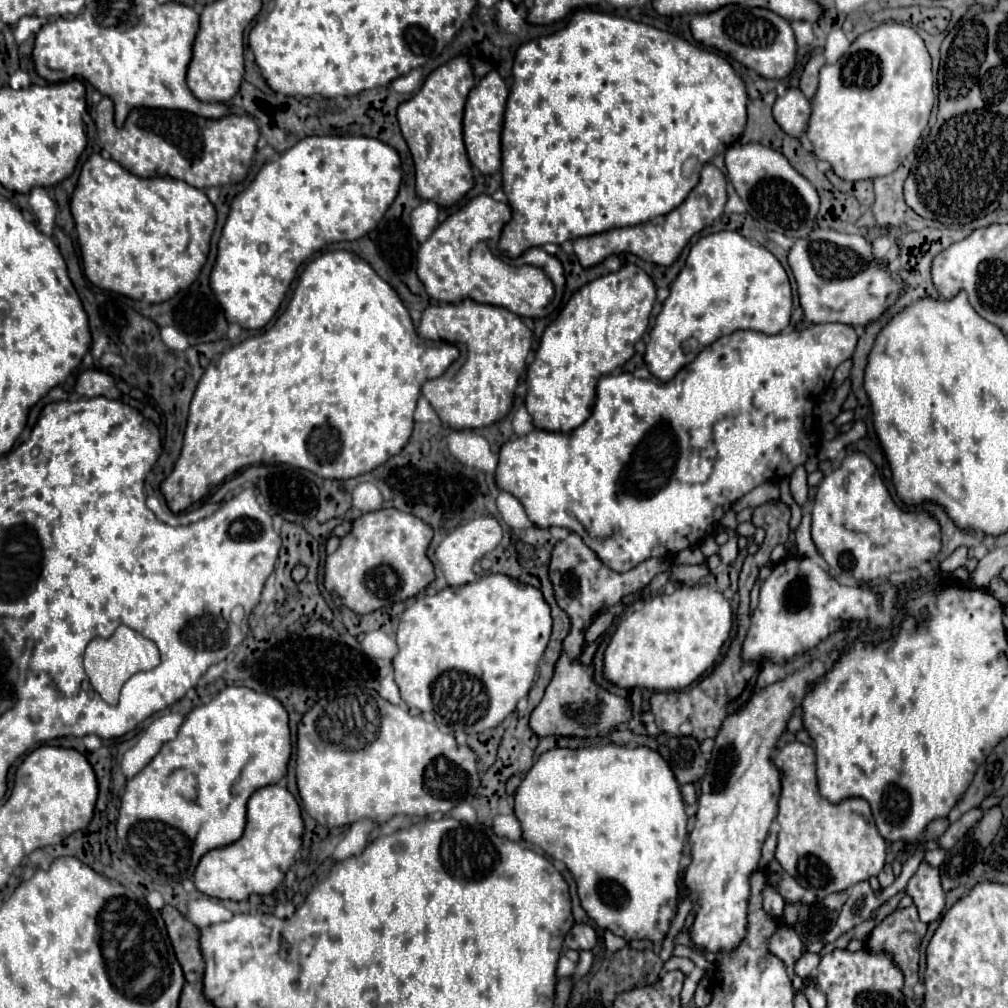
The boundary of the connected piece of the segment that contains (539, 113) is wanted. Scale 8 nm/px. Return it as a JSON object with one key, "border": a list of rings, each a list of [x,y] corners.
{"border":[[[578,10],[568,26],[560,32],[522,44],[516,52],[512,74],[514,86],[508,96],[502,130],[502,188],[512,206],[512,220],[504,226],[500,238],[500,250],[510,258],[518,258],[532,246],[544,246],[548,242],[562,244],[566,240],[600,234],[604,230],[620,226],[638,226],[654,220],[660,214],[672,212],[676,206],[680,206],[680,202],[684,202],[684,198],[700,180],[702,166],[708,164],[716,154],[722,154],[728,146],[732,146],[746,128],[746,86],[726,58],[716,52],[692,46],[684,38],[670,32],[662,32],[654,26],[646,26],[612,14]]]}

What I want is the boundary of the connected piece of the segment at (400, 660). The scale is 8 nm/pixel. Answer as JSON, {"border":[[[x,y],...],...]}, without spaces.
{"border":[[[484,574],[480,580],[476,582],[470,582],[466,586],[450,586],[442,592],[438,592],[436,596],[422,596],[418,598],[410,608],[404,610],[402,614],[402,622],[398,626],[398,634],[396,634],[396,642],[398,642],[398,654],[394,658],[394,672],[396,672],[396,684],[400,688],[400,696],[402,700],[408,704],[408,708],[416,708],[420,712],[428,712],[436,718],[436,722],[440,726],[448,726],[450,730],[462,730],[466,734],[480,734],[484,730],[490,730],[490,728],[496,728],[502,724],[502,720],[512,714],[516,710],[516,704],[520,698],[528,696],[530,692],[530,686],[534,682],[534,676],[536,676],[536,666],[538,666],[538,660],[542,658],[544,650],[546,650],[546,644],[550,640],[550,632],[552,632],[552,618],[550,618],[550,608],[548,604],[544,602],[542,598],[542,592],[534,586],[528,586],[528,584],[522,584],[518,582],[516,578],[510,578],[510,576],[504,576],[504,574]]]}

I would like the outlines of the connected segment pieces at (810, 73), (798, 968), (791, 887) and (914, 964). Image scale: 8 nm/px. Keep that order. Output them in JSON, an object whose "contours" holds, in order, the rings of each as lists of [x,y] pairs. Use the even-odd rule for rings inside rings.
{"contours":[[[[816,54],[816,56],[810,58],[810,62],[808,62],[806,68],[804,68],[804,74],[802,74],[802,78],[800,78],[800,90],[802,90],[802,94],[804,94],[808,100],[812,100],[814,94],[816,94],[818,72],[820,72],[820,68],[822,68],[824,64],[826,64],[826,58],[824,58],[822,54]]],[[[805,952],[794,966],[794,972],[801,978],[807,978],[816,973],[820,956],[817,953]]],[[[778,874],[778,876],[780,880],[776,884],[776,892],[784,898],[786,904],[800,904],[806,890],[790,874]]],[[[914,906],[910,908],[904,908],[904,910],[898,910],[898,912],[892,912],[888,918],[884,918],[870,934],[866,946],[868,950],[872,952],[880,952],[880,950],[888,950],[894,954],[894,962],[902,968],[904,972],[904,994],[906,996],[912,996],[912,988],[914,984],[918,982],[918,962],[920,962],[920,942],[926,934],[926,924],[922,924],[918,920],[918,912]]]]}

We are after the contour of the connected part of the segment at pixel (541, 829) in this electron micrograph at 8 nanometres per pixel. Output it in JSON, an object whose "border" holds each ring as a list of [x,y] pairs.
{"border":[[[610,744],[604,748],[578,748],[578,750],[554,748],[554,750],[548,750],[536,760],[536,764],[532,766],[532,770],[526,774],[520,788],[516,790],[514,812],[516,812],[516,818],[520,812],[520,826],[522,826],[524,840],[542,848],[548,856],[562,860],[566,864],[566,868],[572,872],[572,876],[578,884],[578,896],[580,896],[582,908],[586,910],[590,920],[594,920],[600,928],[610,930],[616,936],[622,936],[628,942],[630,940],[662,942],[666,938],[670,924],[672,924],[676,910],[678,910],[680,860],[682,860],[682,852],[684,852],[684,842],[688,838],[688,830],[686,830],[688,828],[688,814],[686,814],[686,802],[682,798],[680,786],[678,786],[672,770],[668,770],[668,764],[664,762],[664,758],[660,758],[660,754],[656,754],[656,750],[652,750],[648,746],[628,748],[628,746],[616,746],[616,744]]]}

